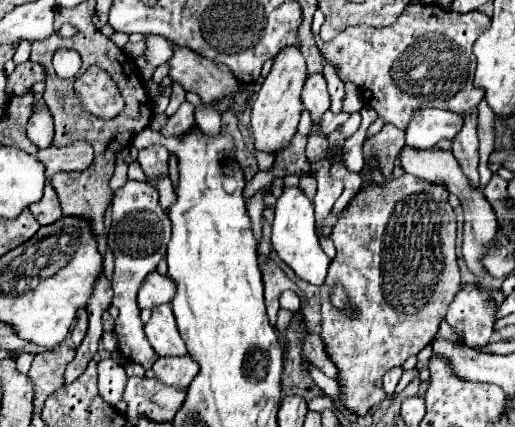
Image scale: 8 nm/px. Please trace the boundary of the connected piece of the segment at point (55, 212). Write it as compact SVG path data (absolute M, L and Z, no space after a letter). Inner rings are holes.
M46 183L42 201L36 203L36 205L32 205L30 211L32 211L32 215L36 217L36 221L38 221L40 225L52 225L52 223L56 223L56 221L62 217L60 201L58 201L56 191L52 189L50 183Z

